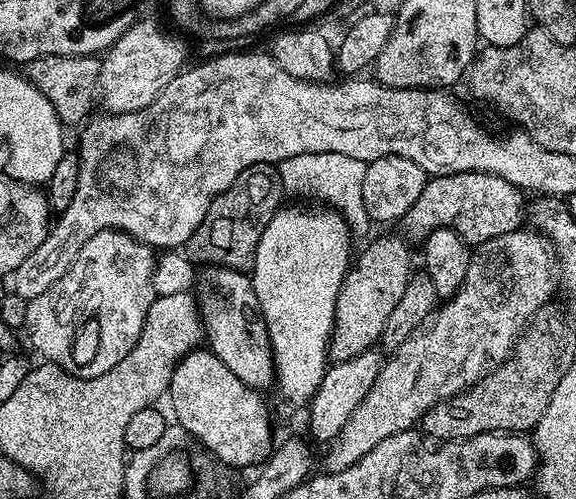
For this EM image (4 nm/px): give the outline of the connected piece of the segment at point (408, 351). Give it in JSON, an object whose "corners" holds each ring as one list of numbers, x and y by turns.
{"corners":[[534,230,523,231,501,234,474,245,469,270,465,270,465,280,459,289,436,307,429,322,424,323,418,332,412,332,404,344,384,359,383,368,377,374,377,382,369,386,369,394,365,394,357,410,349,414,349,422,345,422,341,434,330,441,328,448,331,449,322,466,326,471,345,470,353,466,353,462,365,458,365,454,369,454,373,446,385,442,385,438,398,432,412,431,418,425,415,423,422,416,424,419,433,406,473,387,510,356,523,329,537,314,537,310,550,301,547,299,554,294,555,284,557,288,557,261,547,237]]}

